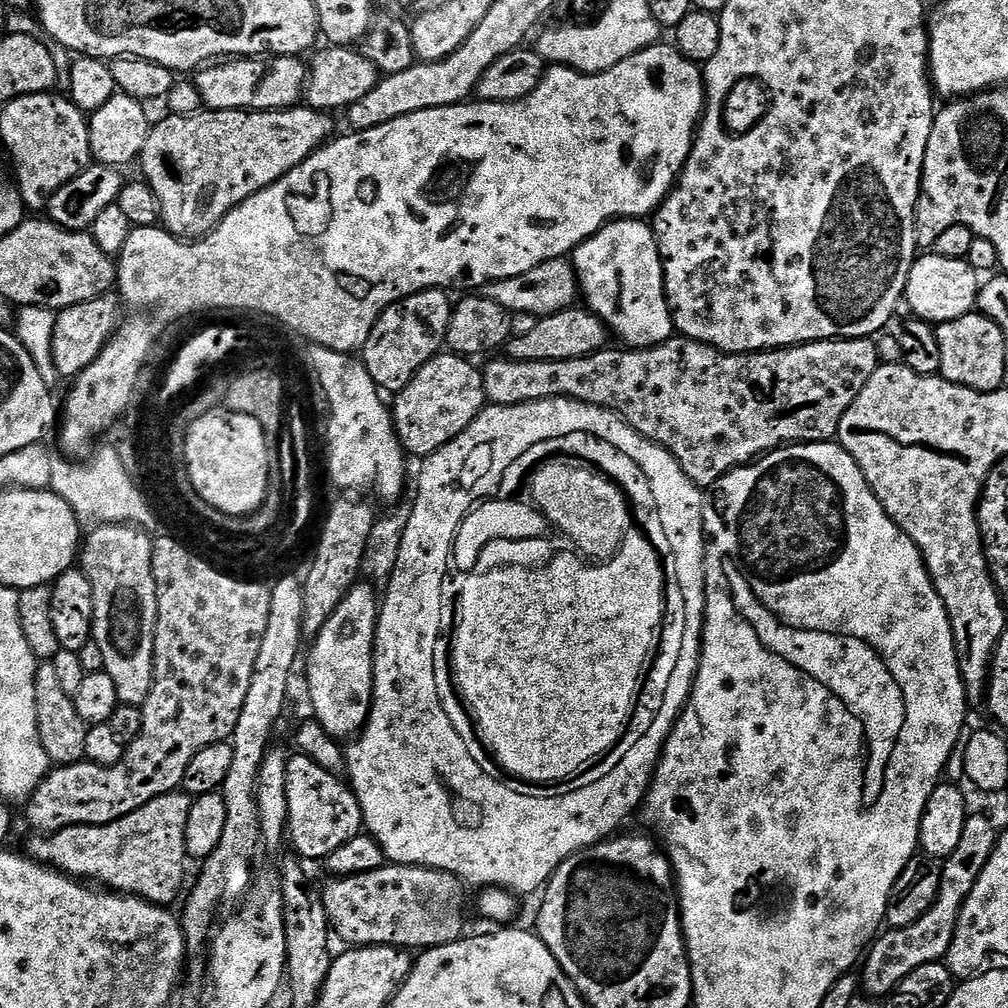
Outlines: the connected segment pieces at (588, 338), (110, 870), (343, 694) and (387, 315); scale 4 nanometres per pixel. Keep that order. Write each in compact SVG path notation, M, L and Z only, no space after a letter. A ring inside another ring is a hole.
M573 306L564 308L553 316L542 316L529 332L513 335L506 345L506 356L509 360L522 362L558 362L566 358L582 358L592 352L602 352L610 344L610 333L593 312L585 307Z
M183 791L168 792L165 796L154 798L146 802L146 806L109 824L83 824L61 832L33 835L26 852L31 859L47 864L73 878L79 878L81 881L95 882L105 889L125 896L138 896L141 900L149 900L151 904L172 906L176 895L180 892L180 887L184 884L186 822L190 818L192 802L193 797Z
M364 582L357 583L344 595L344 601L330 614L322 630L311 641L312 653L308 656L308 696L312 699L311 715L333 738L352 738L368 723L372 712L374 686L374 658L376 657L376 623L380 619L378 596Z
M444 290L415 292L380 315L362 349L364 365L377 389L388 394L400 392L445 347L454 307L448 295Z

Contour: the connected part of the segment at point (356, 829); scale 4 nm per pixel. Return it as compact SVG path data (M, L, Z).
M296 754L296 757L293 755L289 759L286 774L286 798L288 799L286 832L290 840L292 836L292 844L296 847L297 852L295 855L305 861L306 859L323 861L330 854L334 854L334 850L338 850L340 846L346 846L346 842L361 835L364 828L364 815L360 812L360 803L356 800L356 793L343 779L340 781L340 778L335 772L327 772L311 756Z

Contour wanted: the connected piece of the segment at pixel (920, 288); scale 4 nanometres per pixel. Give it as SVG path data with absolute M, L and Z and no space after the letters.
M935 254L921 255L914 263L904 287L903 299L912 307L911 315L933 325L945 324L968 315L977 307L978 297L982 287L978 273L968 264L967 259L955 260L950 257L940 257Z

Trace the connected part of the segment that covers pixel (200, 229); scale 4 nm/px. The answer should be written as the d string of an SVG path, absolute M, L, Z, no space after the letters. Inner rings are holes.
M307 106L281 108L278 112L245 112L238 108L225 112L201 110L195 116L165 117L161 124L151 125L138 165L144 175L143 183L156 200L159 223L164 231L185 242L195 242L214 231L227 212L290 174L290 170L329 143L333 135L333 117Z

